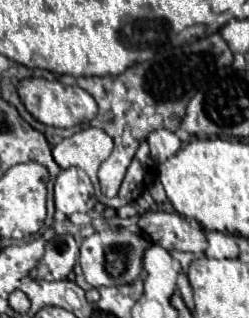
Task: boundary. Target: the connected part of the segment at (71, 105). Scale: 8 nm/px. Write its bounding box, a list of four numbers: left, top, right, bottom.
[19,78,97,128]

